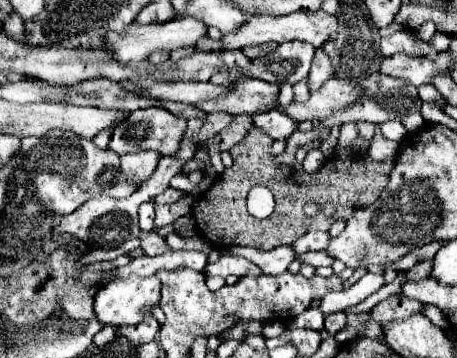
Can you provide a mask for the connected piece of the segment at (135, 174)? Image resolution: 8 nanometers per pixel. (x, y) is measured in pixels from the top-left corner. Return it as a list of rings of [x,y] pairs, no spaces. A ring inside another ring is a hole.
[[[144,150],[136,154],[124,154],[120,156],[120,160],[122,160],[122,172],[128,176],[128,180],[148,180],[158,166],[160,154]]]

